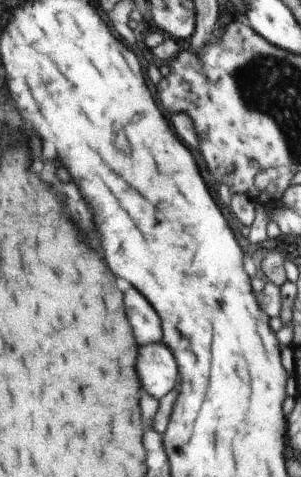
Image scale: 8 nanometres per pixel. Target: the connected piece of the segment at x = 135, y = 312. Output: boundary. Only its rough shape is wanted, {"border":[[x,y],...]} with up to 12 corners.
{"border":[[137,289],[127,315],[139,345],[163,341],[161,317]]}

